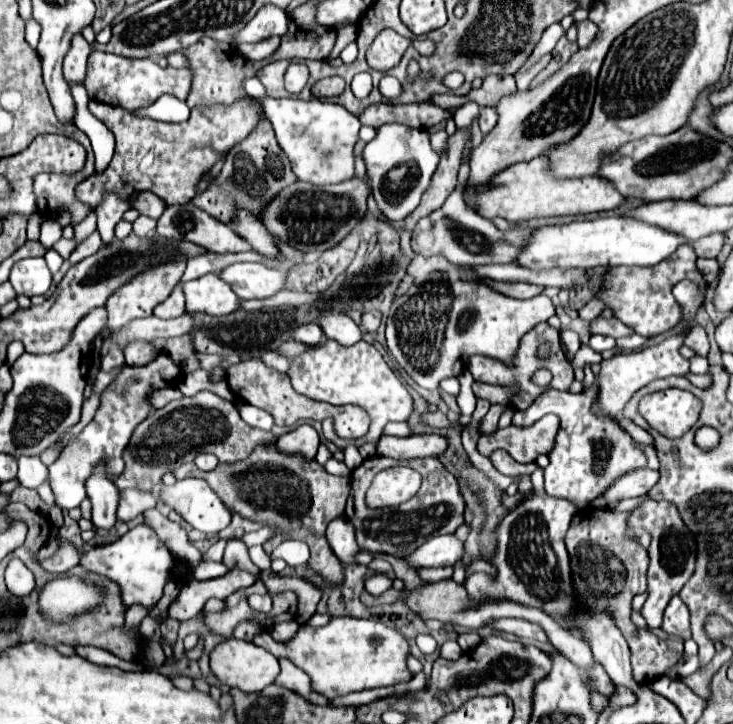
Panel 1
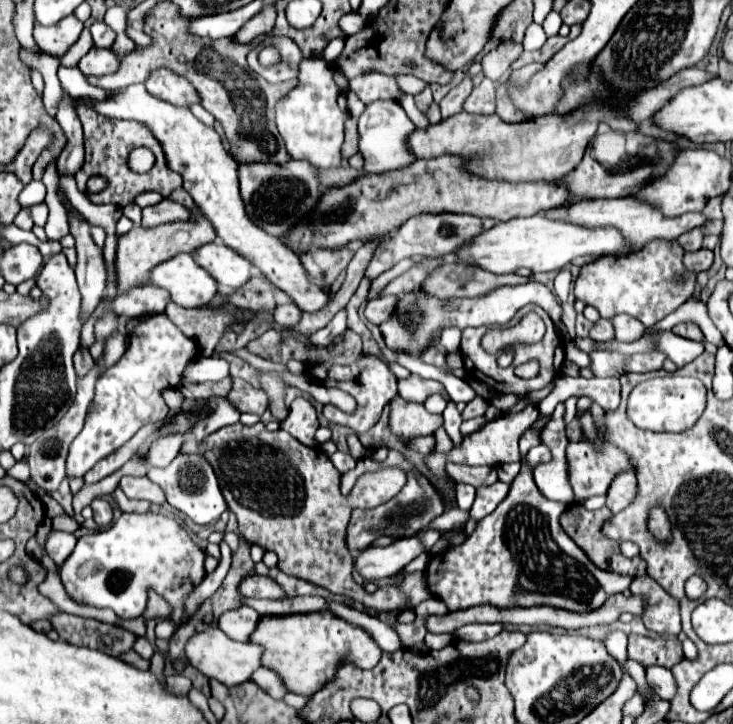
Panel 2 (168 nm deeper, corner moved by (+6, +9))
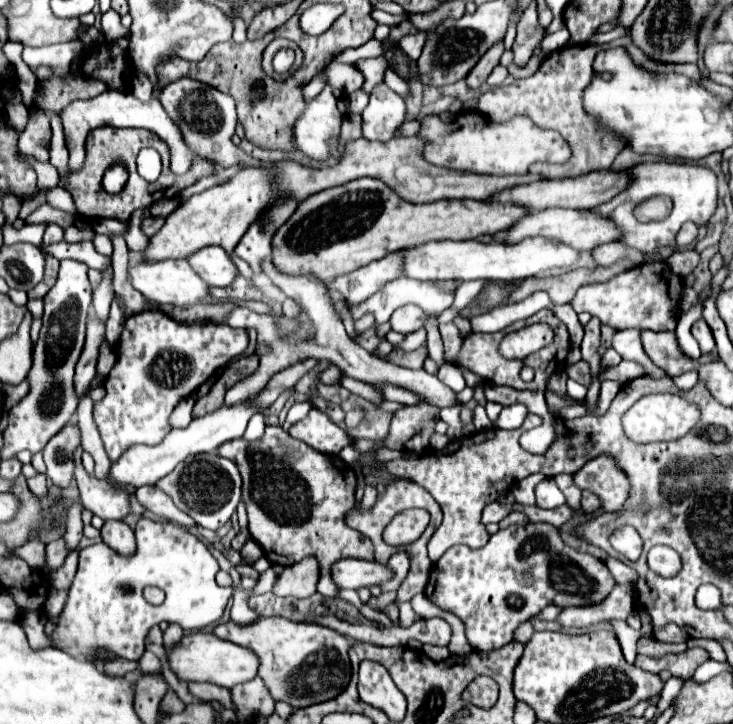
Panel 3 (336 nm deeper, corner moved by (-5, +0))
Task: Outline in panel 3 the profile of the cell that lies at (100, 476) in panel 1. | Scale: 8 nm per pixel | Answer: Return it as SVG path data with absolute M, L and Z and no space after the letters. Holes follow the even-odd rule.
M108 520L102 526L102 540L116 548L120 554L132 554L134 552L134 532L128 528L128 524L120 520Z

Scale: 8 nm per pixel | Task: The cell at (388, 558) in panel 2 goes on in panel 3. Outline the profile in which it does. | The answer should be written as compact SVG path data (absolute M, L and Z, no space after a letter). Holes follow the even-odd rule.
M340 560L332 572L336 586L340 588L364 588L364 586L382 586L394 578L394 570L388 564L376 560Z

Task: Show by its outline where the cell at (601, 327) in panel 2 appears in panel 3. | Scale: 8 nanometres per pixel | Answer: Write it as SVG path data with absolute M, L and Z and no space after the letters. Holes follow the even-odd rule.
M618 330L612 338L612 348L624 358L624 360L634 360L640 362L646 368L648 376L664 376L664 372L660 372L644 354L642 344L640 344L640 330Z

